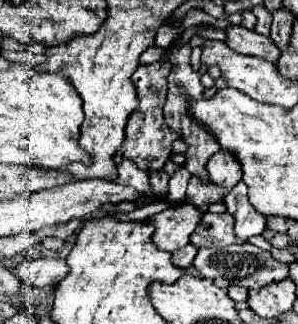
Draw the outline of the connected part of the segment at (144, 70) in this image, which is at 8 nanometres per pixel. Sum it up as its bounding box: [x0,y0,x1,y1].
[118,60,180,172]

